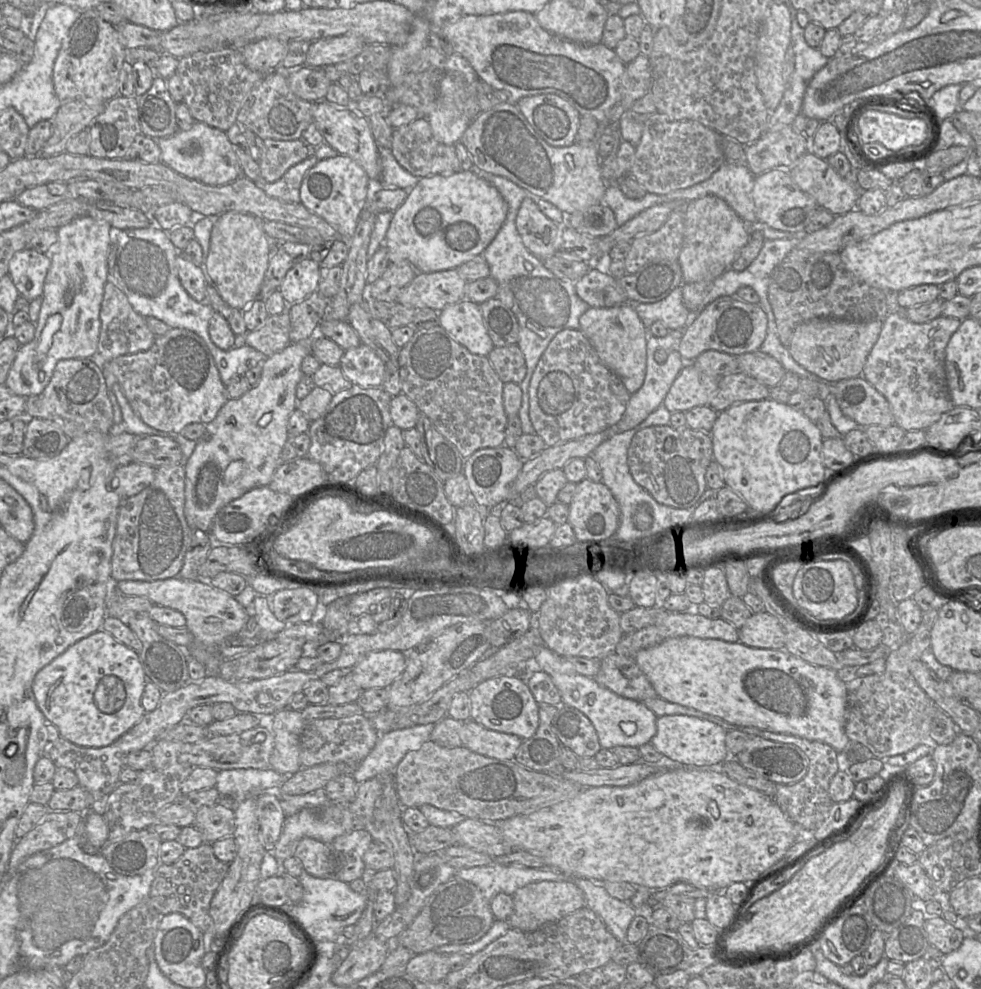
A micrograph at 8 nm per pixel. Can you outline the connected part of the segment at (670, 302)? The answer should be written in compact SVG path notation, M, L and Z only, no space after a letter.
M681 285L660 301L635 303L634 309L647 329L655 321L661 321L669 330L684 330L691 320L691 313L682 301Z

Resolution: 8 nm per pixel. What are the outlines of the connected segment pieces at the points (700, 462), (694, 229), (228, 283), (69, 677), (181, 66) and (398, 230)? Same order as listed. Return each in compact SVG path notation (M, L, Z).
M650 426L639 430L632 438L627 455L630 473L657 502L674 508L694 505L707 488L705 473L713 460L713 444L709 432L692 430L688 426Z
M706 195L686 203L683 243L677 259L683 283L714 281L731 267L739 251L748 243L750 235L751 226L722 198Z
M226 212L215 219L212 228L203 271L210 277L222 299L238 310L244 310L259 298L272 249L277 249L278 245L283 243L271 241L263 229L262 222L262 219L250 214Z
M100 629L67 648L62 654L39 670L33 680L32 691L38 708L46 718L47 722L53 724L57 728L61 738L64 738L80 747L101 748L111 745L120 736L122 736L135 724L137 724L146 713L141 704L141 699L146 683L147 679L139 659L139 654L123 643L117 641L108 632Z
M224 47L210 51L198 51L179 59L176 74L183 85L183 103L197 122L226 132L235 122L238 113L252 88L266 74L249 69L240 49Z
M460 170L452 174L420 178L418 183L408 190L405 201L393 212L384 240L389 261L409 263L417 273L457 269L477 255L482 255L503 225L507 210L507 204L499 191L476 170Z

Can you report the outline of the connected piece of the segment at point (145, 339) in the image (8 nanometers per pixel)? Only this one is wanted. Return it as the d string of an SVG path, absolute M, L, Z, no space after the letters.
M108 281L104 288L100 320L101 328L97 354L104 361L148 350L154 343L156 336L148 328L145 318L134 310L125 293L111 281Z

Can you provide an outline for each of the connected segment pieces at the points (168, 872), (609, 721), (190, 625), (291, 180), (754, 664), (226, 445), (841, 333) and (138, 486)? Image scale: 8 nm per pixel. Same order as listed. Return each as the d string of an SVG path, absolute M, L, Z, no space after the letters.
M204 842L196 848L185 849L173 864L160 864L150 890L150 903L161 915L180 913L203 933L212 933L210 904L214 894L228 873L229 864L216 858L212 845Z
M546 646L536 649L535 661L541 671L547 673L558 689L562 704L582 712L593 724L602 748L612 749L616 746L640 747L650 743L656 734L657 716L640 701L621 697L611 690L599 685L594 678L579 674L574 666Z
M177 576L152 582L123 580L117 582L117 587L125 595L146 597L154 605L179 611L185 617L185 627L194 637L194 643L187 650L188 655L198 660L207 674L218 675L219 666L224 660L220 655L220 645L235 636L249 619L247 611L234 596L203 579L183 579Z
M313 153L308 158L290 167L286 173L275 182L262 184L264 192L273 198L284 202L300 202L300 187L306 172L318 162Z
M683 636L669 638L656 646L642 649L634 660L658 697L670 703L722 718L733 725L821 741L838 753L844 751L850 743L845 732L846 683L836 671L808 663L786 650L751 648L741 642Z
M300 341L290 343L283 350L266 357L259 383L241 397L229 398L216 417L210 423L205 424L205 433L196 442L189 459L184 462L184 514L192 531L200 529L210 533L212 521L223 506L241 497L249 490L268 486L271 482L273 474L280 464L280 454L288 438L289 417L298 405L295 390L304 375L301 371L301 363L310 353L310 341Z
M812 319L795 328L788 350L799 365L827 383L862 377L866 359L879 338L882 325L880 320Z
M132 461L116 468L110 486L122 498L129 498L153 482L155 470L152 466Z

